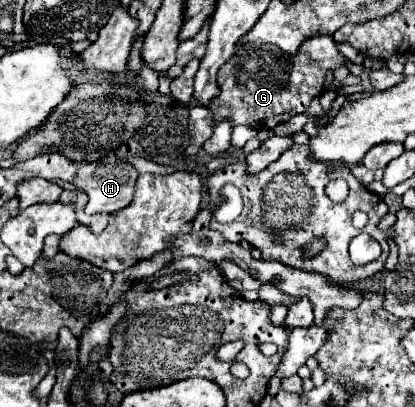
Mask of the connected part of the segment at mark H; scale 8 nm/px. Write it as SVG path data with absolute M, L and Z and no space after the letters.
M85 163L79 165L75 179L71 181L77 189L89 195L85 213L115 213L131 203L135 191L137 169L131 163Z

